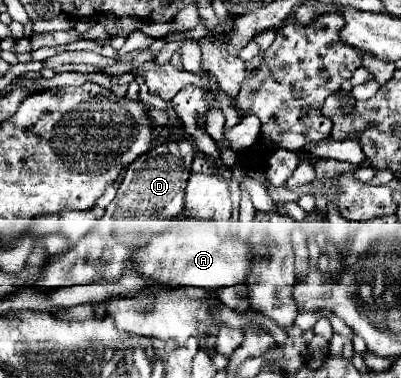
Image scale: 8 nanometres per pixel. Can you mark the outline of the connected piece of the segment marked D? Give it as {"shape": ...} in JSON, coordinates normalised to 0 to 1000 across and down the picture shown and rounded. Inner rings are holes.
{"shape":[[[466,365],[367,397],[312,450],[312,466],[292,497],[292,519],[262,556],[257,577],[302,577],[302,571],[397,577],[397,582],[441,577],[461,556],[461,492],[476,460],[481,418],[486,392],[481,376]]]}

